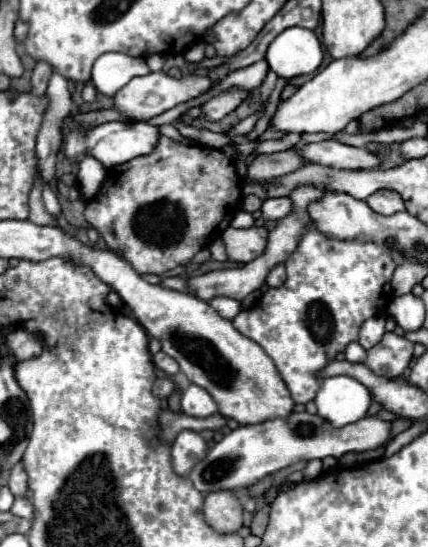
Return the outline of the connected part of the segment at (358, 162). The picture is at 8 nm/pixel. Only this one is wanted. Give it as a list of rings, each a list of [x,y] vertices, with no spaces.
[[[320,141],[310,145],[296,145],[296,149],[312,163],[334,169],[382,169],[382,159],[364,147],[352,147],[340,141]]]

